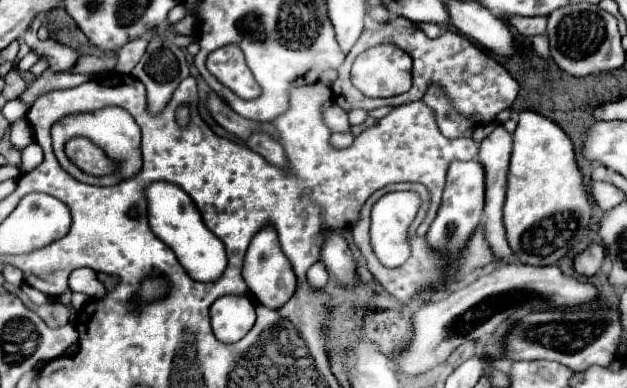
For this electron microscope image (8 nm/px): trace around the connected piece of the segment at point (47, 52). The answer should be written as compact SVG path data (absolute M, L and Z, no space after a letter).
M36 18L32 22L32 26L26 30L26 34L24 34L26 44L32 48L32 52L36 52L40 56L40 60L48 62L48 70L56 70L56 72L70 70L76 64L78 52L68 46L56 46L56 44L48 44L48 40L46 42L40 40L36 36L38 24L40 24L40 18Z

